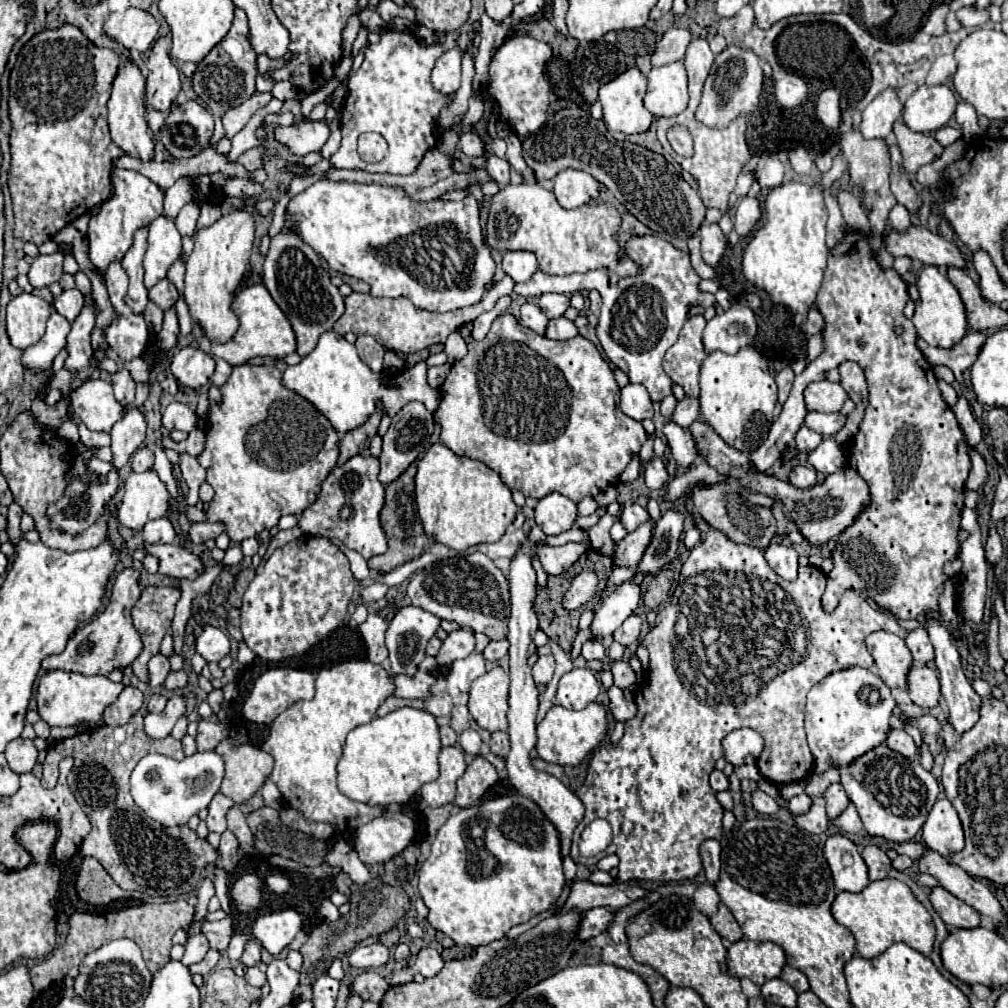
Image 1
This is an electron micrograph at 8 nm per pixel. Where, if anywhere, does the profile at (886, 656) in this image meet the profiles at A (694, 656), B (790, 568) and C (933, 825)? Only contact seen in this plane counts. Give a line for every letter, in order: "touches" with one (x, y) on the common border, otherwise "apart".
A: touches (876, 631)
B: apart
C: apart

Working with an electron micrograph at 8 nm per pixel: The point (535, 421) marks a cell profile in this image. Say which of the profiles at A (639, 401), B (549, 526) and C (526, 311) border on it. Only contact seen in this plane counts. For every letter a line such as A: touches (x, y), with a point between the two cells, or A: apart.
A: touches (622, 411)
B: touches (559, 493)
C: touches (530, 328)

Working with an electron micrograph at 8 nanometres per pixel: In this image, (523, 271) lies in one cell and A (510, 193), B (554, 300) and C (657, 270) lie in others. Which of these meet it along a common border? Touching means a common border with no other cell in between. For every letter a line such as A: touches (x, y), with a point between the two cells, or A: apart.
A: touches (527, 251)
B: apart
C: touches (529, 280)

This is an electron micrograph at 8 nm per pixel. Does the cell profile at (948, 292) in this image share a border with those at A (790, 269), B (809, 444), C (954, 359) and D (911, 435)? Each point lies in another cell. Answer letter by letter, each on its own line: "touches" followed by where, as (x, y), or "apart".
A: apart
B: apart
C: touches (939, 346)
D: touches (914, 327)

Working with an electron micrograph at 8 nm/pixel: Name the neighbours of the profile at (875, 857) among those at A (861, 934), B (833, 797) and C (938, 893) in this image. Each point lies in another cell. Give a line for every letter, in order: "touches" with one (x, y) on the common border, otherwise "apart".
A: touches (880, 879)
B: apart
C: apart

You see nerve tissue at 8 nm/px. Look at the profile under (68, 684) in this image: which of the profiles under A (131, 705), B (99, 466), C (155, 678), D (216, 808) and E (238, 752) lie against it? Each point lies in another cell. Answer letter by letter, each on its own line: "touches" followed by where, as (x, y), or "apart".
A: touches (109, 704)
B: apart
C: apart
D: apart
E: apart

